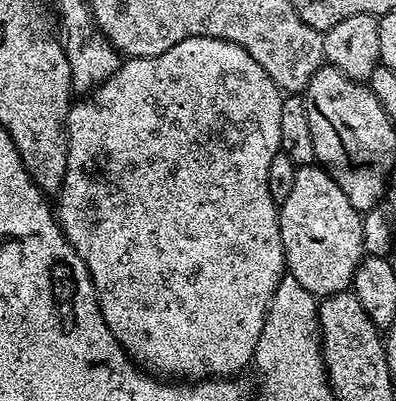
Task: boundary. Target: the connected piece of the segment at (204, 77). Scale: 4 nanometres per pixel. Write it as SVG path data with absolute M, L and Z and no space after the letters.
M185 38L185 42L177 42L165 54L156 56L137 56L127 58L120 63L118 70L109 77L104 84L99 85L94 92L76 99L71 105L67 115L67 169L63 179L63 187L57 193L57 215L59 227L67 235L67 241L77 250L77 254L85 262L85 266L91 275L91 281L97 294L97 302L101 310L101 318L105 318L105 326L113 330L113 338L117 338L120 346L126 350L128 356L143 369L150 372L156 378L170 378L175 382L194 382L196 380L214 380L216 378L235 378L240 374L243 367L250 365L255 359L257 342L261 338L261 330L265 326L267 310L271 307L271 299L275 296L275 291L280 280L285 275L285 261L283 259L283 243L281 242L281 230L279 229L279 209L273 198L269 194L269 166L273 163L273 158L280 152L279 143L281 142L281 106L283 105L284 93L279 91L279 87L261 70L260 64L241 46L233 42L225 42L221 38Z

